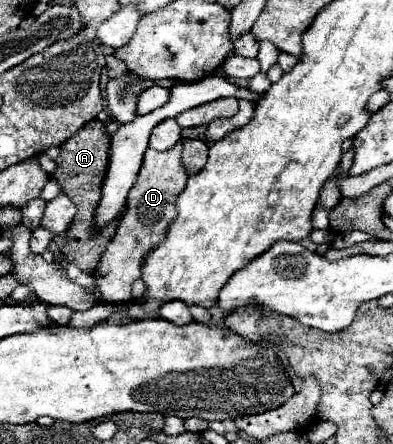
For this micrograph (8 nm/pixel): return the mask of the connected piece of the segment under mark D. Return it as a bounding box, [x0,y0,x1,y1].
[91,141,187,303]

